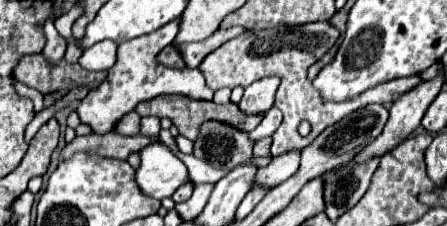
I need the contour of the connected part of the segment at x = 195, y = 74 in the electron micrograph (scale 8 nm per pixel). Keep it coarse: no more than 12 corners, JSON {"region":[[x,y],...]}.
{"region":[[179,19],[119,45],[107,79],[77,107],[109,133],[139,101],[179,93],[213,99],[199,69],[155,61]]}

